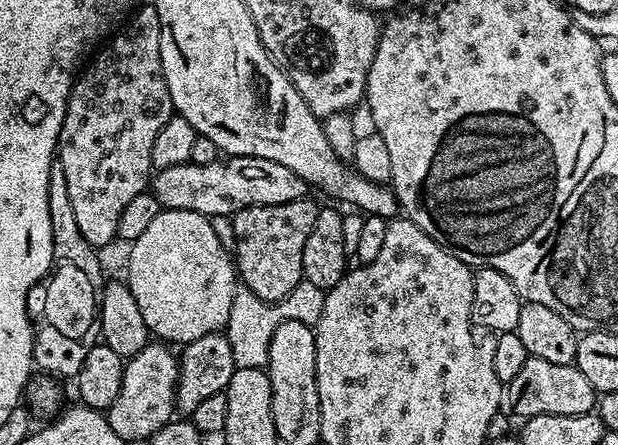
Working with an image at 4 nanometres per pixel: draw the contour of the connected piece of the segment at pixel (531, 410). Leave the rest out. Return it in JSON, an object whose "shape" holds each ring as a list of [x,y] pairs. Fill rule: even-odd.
{"shape":[[[529,355],[514,381],[506,385],[506,403],[512,406],[511,414],[520,415],[521,420],[539,415],[574,417],[589,414],[597,406],[598,393],[573,364],[554,365],[554,361],[542,361],[542,357]]]}

